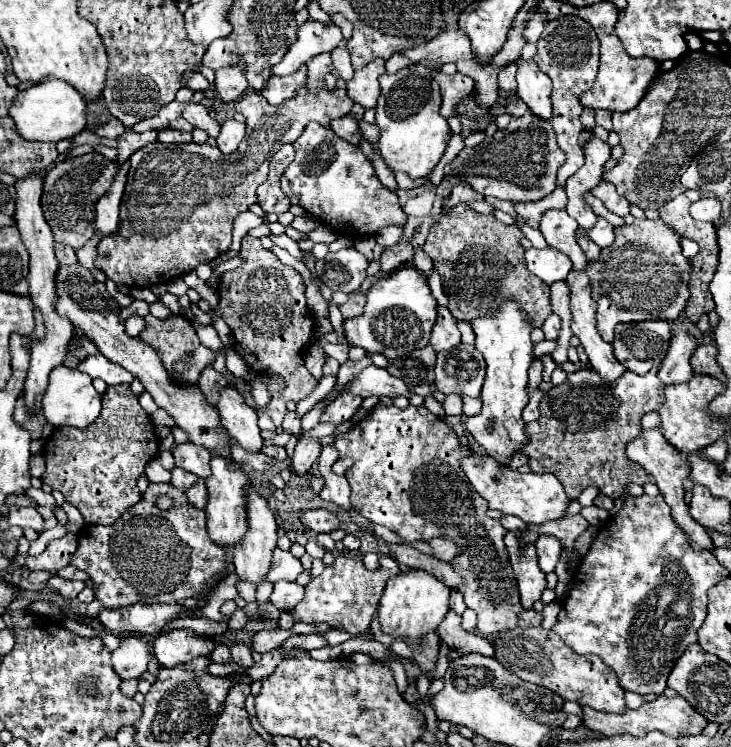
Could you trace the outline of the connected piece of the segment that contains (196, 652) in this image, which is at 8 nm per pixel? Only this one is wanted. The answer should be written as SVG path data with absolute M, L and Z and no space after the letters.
M172 630L166 634L158 634L158 638L154 638L156 658L166 668L188 664L198 656L210 654L212 650L214 650L212 640L198 638L188 630Z

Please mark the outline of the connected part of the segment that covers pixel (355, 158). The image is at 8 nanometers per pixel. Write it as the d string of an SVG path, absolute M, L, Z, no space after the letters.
M310 122L294 142L296 158L282 174L282 190L292 204L302 206L310 216L336 232L360 232L360 238L374 236L380 228L406 222L396 192L378 182L370 160L358 146L338 138L330 128Z

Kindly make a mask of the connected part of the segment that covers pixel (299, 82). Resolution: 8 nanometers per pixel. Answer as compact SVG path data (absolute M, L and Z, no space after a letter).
M300 66L294 74L288 74L288 76L272 76L268 80L268 84L264 86L262 90L262 96L270 102L270 104L282 104L286 98L294 98L298 88L304 86L306 82L306 66Z

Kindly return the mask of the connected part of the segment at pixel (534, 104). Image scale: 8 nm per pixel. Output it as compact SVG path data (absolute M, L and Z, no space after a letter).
M520 58L516 64L518 64L518 76L516 76L518 90L516 90L516 94L528 104L530 112L534 112L540 118L550 120L552 118L550 78L542 74L542 70L536 66L534 60Z

